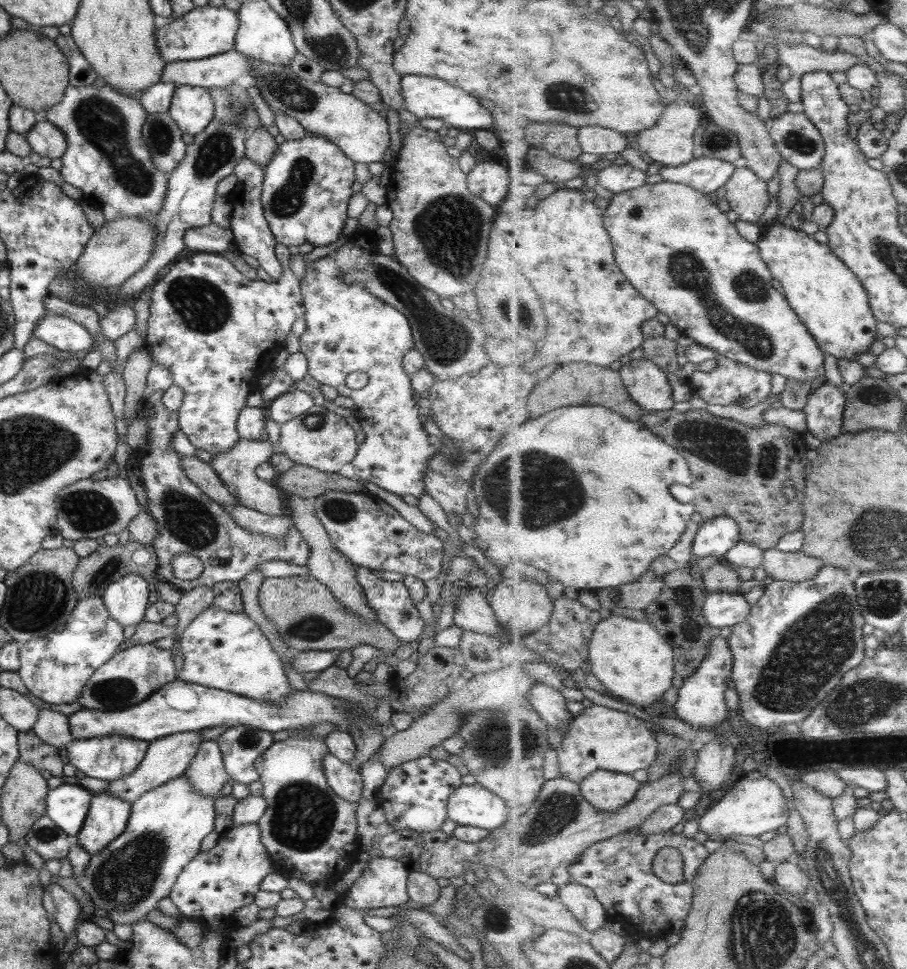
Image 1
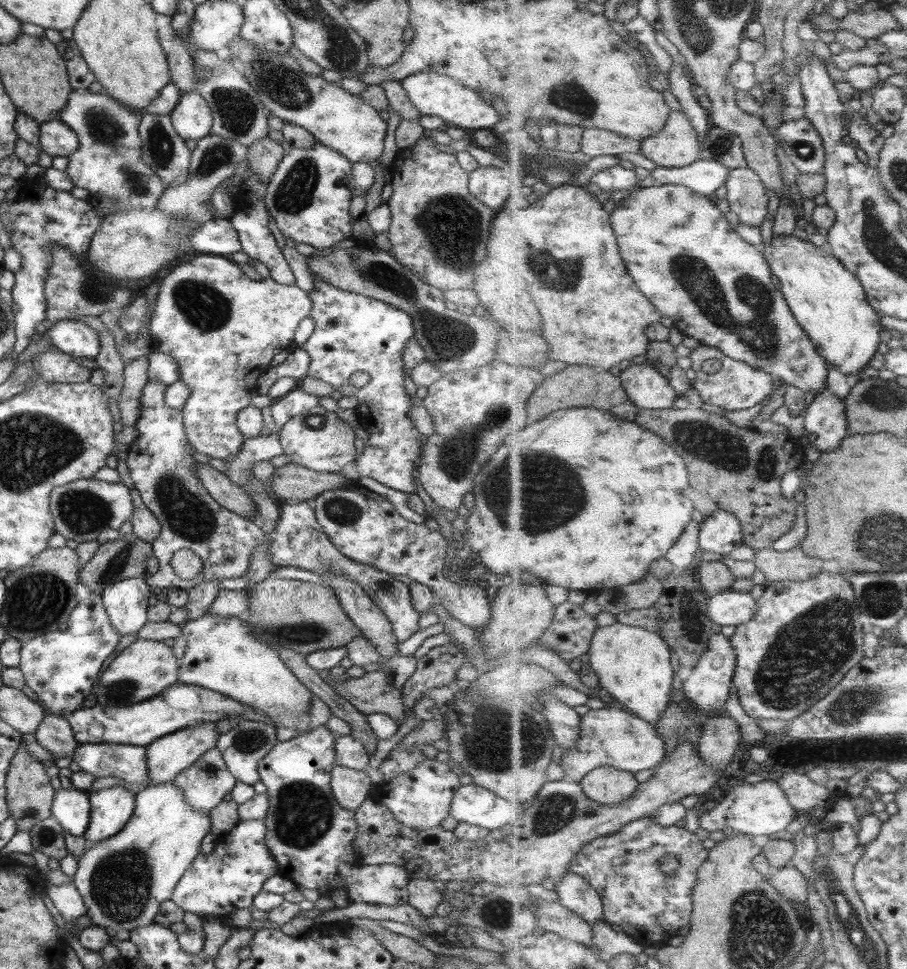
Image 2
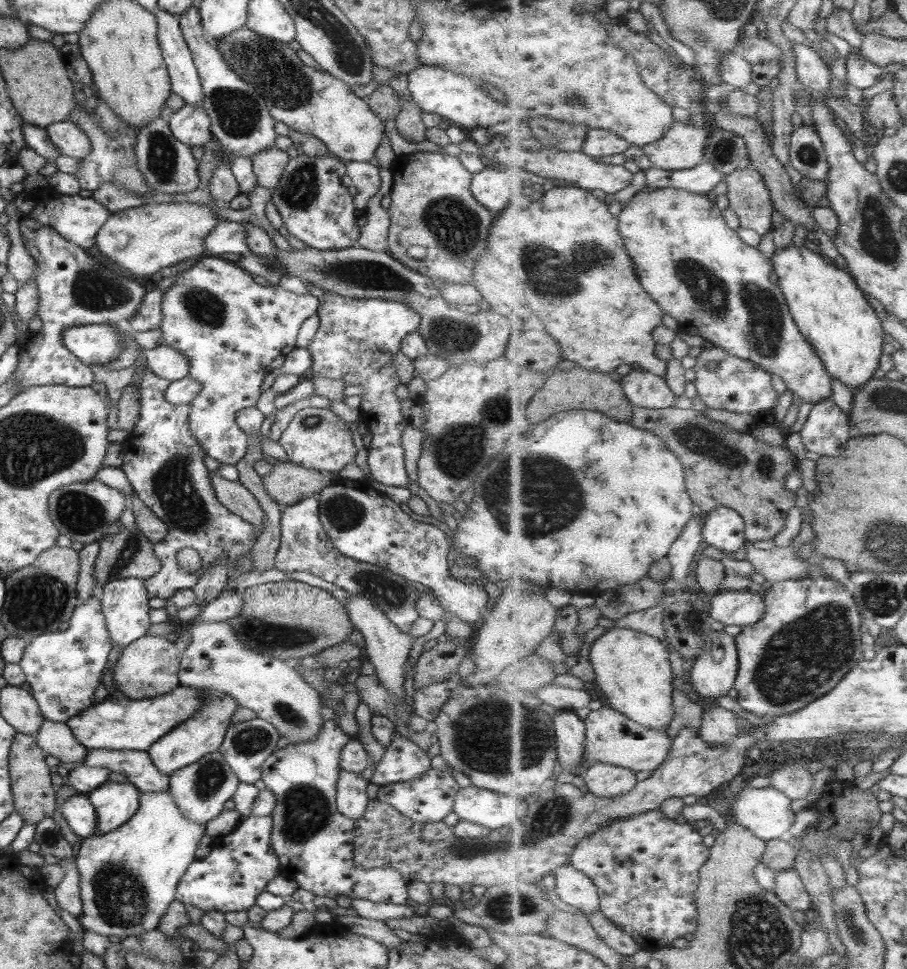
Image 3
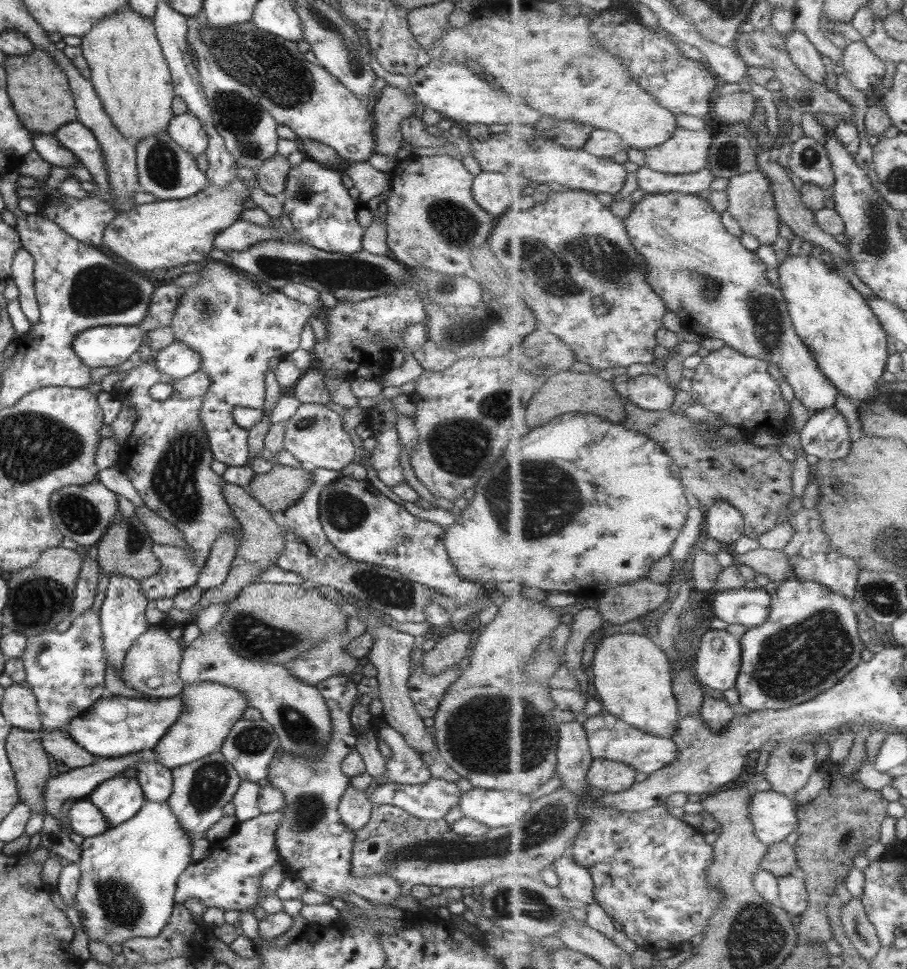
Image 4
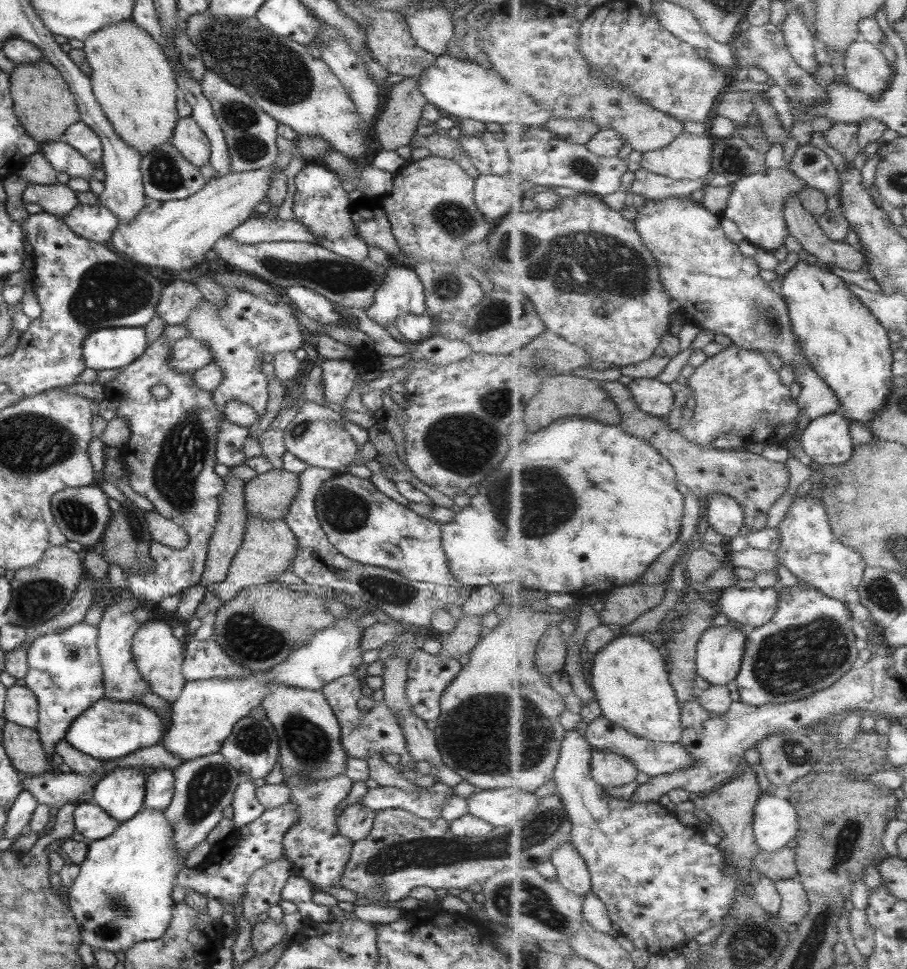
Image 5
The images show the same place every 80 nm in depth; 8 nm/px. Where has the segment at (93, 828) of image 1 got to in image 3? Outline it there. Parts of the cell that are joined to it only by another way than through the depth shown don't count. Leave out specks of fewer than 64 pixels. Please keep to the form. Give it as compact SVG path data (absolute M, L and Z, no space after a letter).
M103 782L99 787L94 788L90 793L85 795L93 805L96 816L96 827L94 834L105 834L119 828L123 823L129 820L130 816L137 810L138 798L140 792L129 782Z

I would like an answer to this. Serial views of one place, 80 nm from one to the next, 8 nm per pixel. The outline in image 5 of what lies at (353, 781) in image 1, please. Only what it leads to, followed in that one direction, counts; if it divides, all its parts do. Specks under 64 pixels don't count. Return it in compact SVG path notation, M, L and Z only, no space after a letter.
M361 801L347 804L336 817L336 825L341 836L352 844L364 838L370 831L374 812L363 806Z

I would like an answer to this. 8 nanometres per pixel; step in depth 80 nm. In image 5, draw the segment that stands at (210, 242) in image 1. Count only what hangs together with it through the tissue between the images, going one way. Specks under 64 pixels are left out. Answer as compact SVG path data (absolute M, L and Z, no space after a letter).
M269 214L256 218L251 216L226 235L237 244L257 244L262 242L296 242L316 244L315 237L311 235L305 225L293 218L283 221Z

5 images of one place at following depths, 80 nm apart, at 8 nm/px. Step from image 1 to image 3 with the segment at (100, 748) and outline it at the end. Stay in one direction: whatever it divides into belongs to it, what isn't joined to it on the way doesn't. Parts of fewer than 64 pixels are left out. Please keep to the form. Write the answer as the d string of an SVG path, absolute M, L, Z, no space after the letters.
M86 749L83 765L125 775L140 794L167 789L169 778L158 773L146 751Z

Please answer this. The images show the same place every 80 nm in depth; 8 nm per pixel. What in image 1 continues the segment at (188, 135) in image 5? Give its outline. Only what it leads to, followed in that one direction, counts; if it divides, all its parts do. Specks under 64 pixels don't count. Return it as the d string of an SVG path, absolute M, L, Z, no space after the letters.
M176 86L171 95L168 113L182 133L194 136L214 116L214 104L206 88Z

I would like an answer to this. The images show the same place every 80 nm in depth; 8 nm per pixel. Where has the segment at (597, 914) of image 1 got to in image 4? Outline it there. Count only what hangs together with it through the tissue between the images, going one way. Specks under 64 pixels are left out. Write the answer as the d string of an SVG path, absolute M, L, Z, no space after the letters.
M566 852L554 864L560 878L558 887L571 903L586 907L596 902L595 883L587 868L576 862L571 852Z

